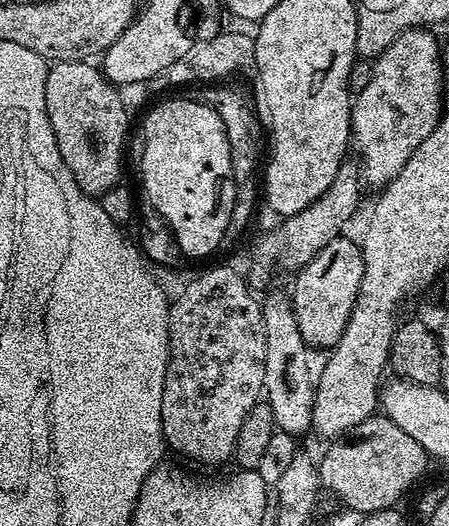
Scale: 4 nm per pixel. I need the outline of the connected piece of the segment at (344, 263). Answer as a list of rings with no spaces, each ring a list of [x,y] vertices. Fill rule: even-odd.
[[[340,235],[329,242],[312,260],[298,269],[295,280],[293,307],[301,338],[308,349],[330,350],[341,338],[357,302],[363,277],[363,250],[358,243]]]

